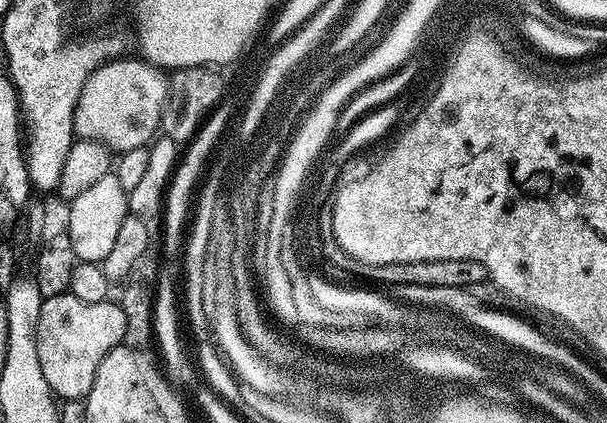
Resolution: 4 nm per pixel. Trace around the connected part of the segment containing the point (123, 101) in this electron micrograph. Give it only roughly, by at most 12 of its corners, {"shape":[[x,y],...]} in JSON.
{"shape":[[141,57],[88,76],[72,119],[78,138],[114,152],[149,147],[170,91]]}

